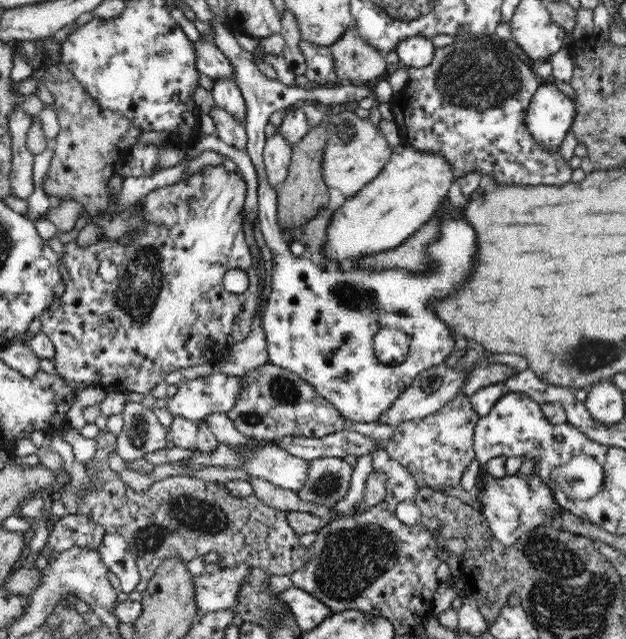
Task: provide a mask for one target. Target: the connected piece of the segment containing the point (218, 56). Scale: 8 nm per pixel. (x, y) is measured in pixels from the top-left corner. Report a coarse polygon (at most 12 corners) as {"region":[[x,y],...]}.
{"region":[[210,37],[193,42],[195,67],[212,79],[233,80],[229,60]]}

